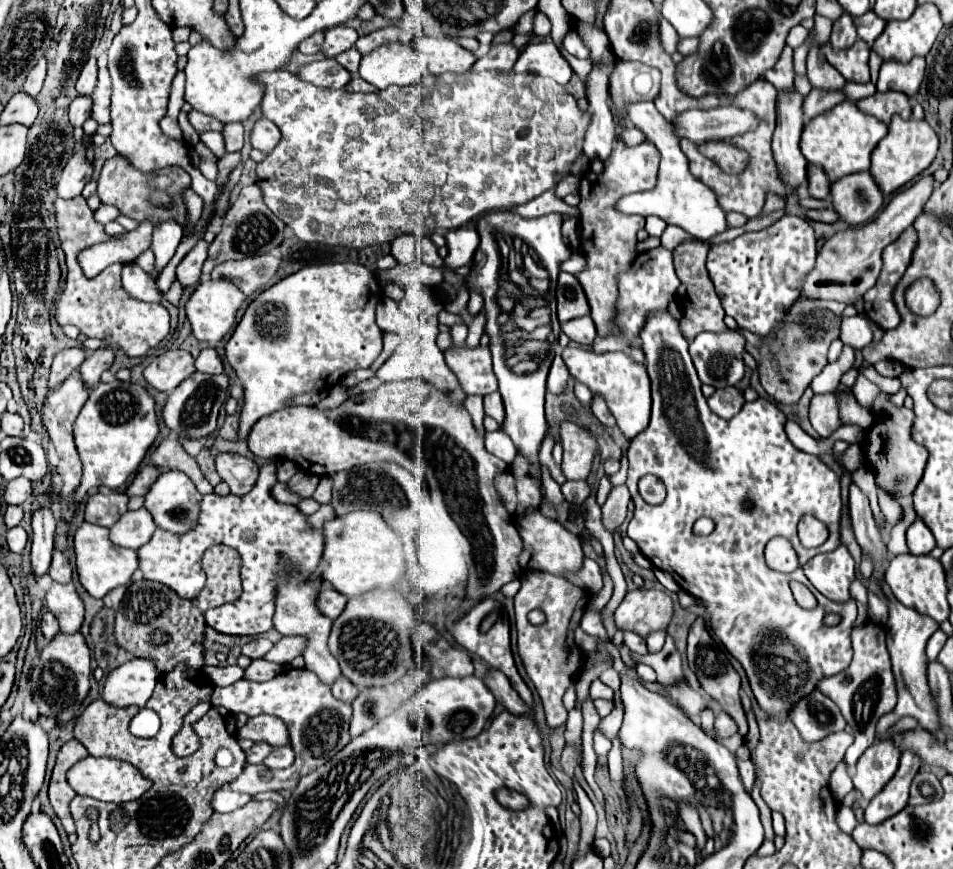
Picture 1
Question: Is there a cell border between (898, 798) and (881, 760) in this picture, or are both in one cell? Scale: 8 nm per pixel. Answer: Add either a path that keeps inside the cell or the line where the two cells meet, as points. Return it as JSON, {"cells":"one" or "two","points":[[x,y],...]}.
{"cells":"two","points":[[864,804],[869,803],[894,777],[899,766],[901,751]]}

